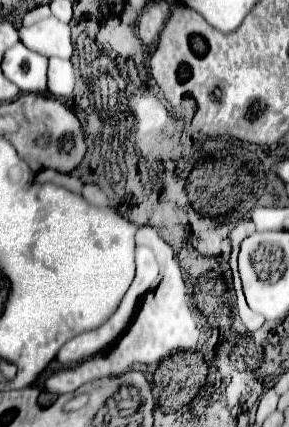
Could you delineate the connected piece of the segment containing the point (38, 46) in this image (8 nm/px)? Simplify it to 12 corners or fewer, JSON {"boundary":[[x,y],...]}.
{"boundary":[[50,16],[26,28],[20,40],[48,58],[70,60],[70,26]]}

